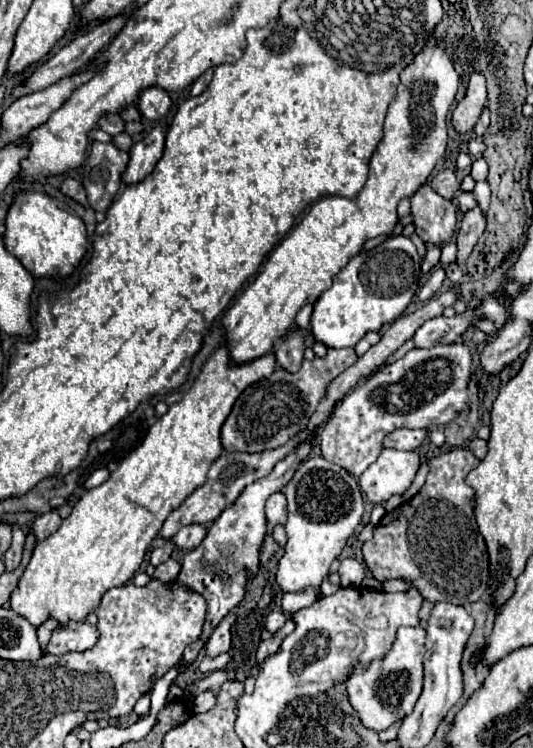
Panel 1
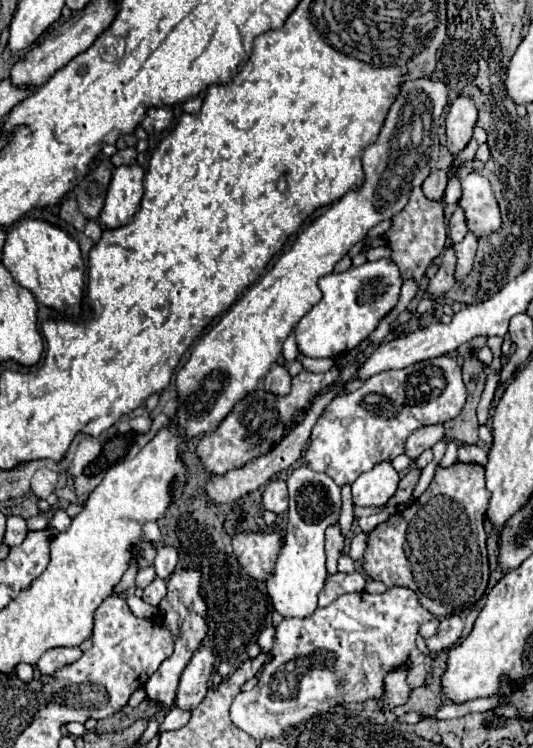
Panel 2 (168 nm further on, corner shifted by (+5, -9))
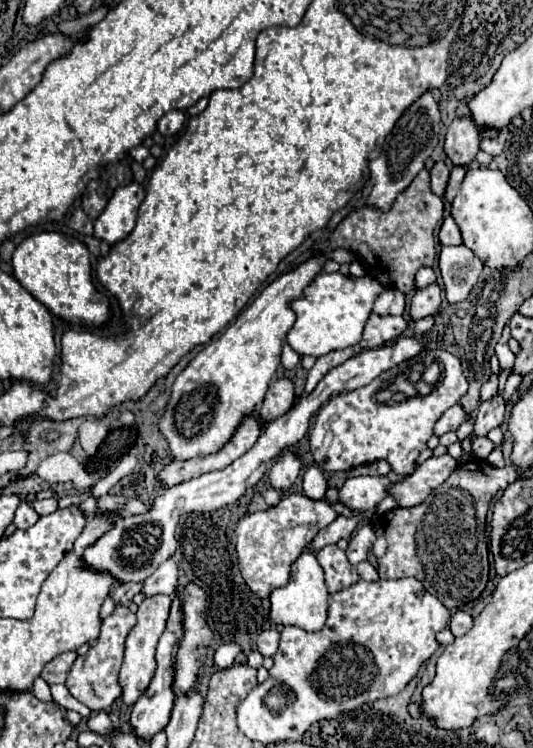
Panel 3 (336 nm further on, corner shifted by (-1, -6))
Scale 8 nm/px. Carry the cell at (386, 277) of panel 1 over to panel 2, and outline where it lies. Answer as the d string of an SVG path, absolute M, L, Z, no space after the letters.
M378 260L378 262L366 262L362 266L350 268L340 274L328 274L318 280L318 286L322 290L322 300L294 326L296 344L302 356L310 358L336 358L338 354L344 354L352 348L356 348L364 338L370 336L370 332L378 326L380 318L384 318L398 302L402 278L398 268L392 264L392 260Z

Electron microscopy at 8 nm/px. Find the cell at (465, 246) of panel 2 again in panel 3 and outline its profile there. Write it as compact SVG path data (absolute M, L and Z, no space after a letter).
M466 245L442 247L440 275L444 279L444 293L448 303L460 303L476 285L484 263Z

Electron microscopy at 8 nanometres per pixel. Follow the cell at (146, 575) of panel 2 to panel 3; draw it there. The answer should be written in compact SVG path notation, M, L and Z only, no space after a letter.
M124 583L124 585L116 587L116 589L112 591L112 595L114 595L116 603L128 605L128 603L132 601L132 597L134 597L136 593L140 593L140 591L142 591L142 583Z

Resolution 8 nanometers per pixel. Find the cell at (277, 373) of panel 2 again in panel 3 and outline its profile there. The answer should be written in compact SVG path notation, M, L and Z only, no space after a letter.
M280 377L276 379L268 391L266 391L266 397L264 397L264 403L258 411L258 417L268 423L268 421L274 421L276 417L284 415L296 401L296 395L294 395L294 383L288 379L288 377Z

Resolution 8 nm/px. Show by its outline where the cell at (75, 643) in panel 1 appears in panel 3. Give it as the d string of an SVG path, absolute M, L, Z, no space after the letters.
M66 651L66 653L60 653L58 657L54 657L54 659L42 669L44 681L46 681L48 685L52 685L52 683L64 683L76 657L78 657L76 651Z

